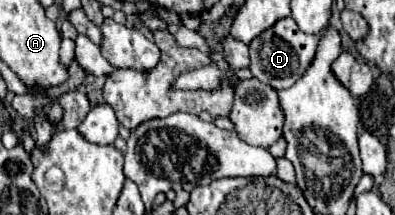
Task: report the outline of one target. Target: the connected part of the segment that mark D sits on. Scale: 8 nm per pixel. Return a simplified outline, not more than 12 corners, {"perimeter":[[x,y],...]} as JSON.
{"perimeter":[[291,17],[249,43],[249,69],[287,89],[307,71],[319,37]]}

